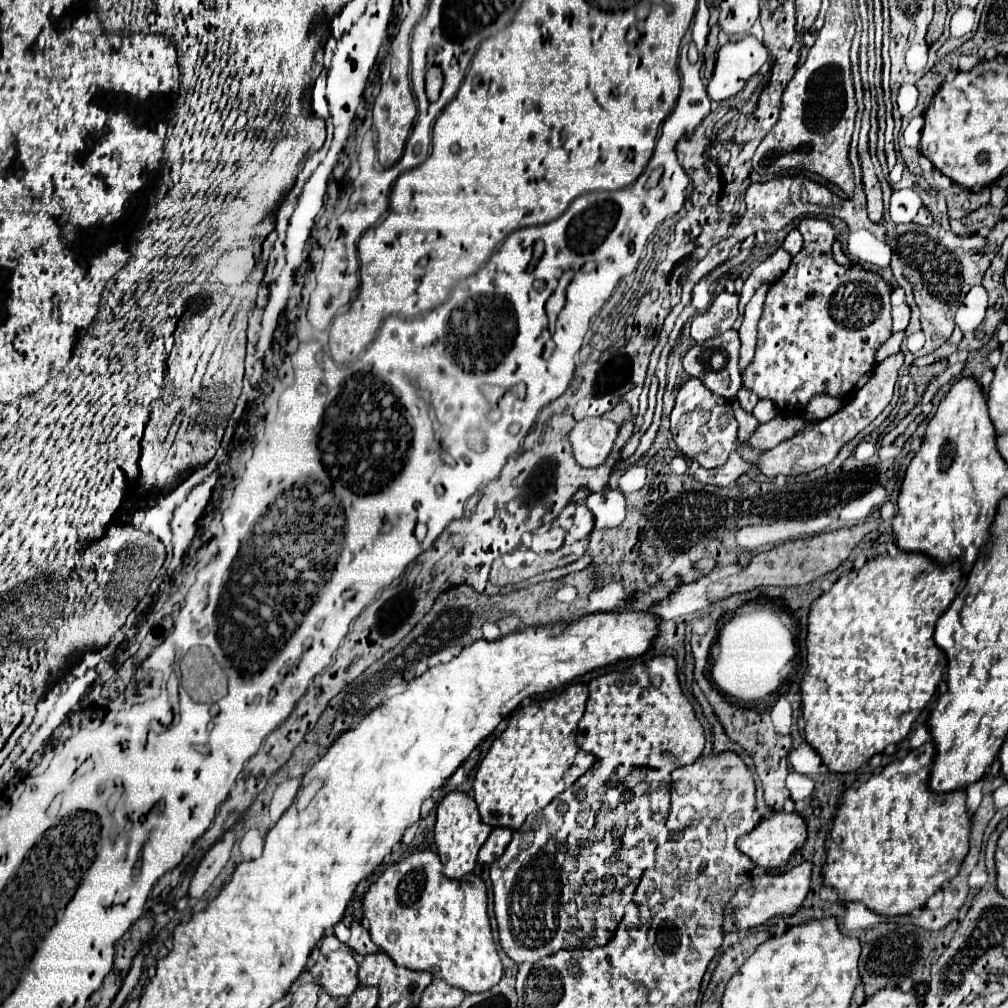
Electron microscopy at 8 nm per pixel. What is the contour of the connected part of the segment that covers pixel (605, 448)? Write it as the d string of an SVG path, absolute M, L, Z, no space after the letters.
M583 418L569 434L573 458L583 468L593 468L605 462L615 442L619 426L605 418Z

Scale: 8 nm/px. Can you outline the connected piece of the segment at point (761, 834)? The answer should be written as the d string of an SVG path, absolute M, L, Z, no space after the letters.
M773 812L769 818L763 818L755 830L737 840L737 848L753 860L753 864L763 868L783 866L795 850L799 850L807 840L807 822L797 812Z

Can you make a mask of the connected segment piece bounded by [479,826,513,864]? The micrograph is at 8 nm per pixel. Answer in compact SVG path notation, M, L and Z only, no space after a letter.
M499 826L493 828L485 846L481 846L481 850L479 850L479 862L493 864L495 860L499 860L505 852L507 844L511 842L511 834L513 834L513 830L501 830Z

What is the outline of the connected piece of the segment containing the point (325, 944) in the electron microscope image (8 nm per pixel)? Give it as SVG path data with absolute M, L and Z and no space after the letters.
M325 936L321 940L319 958L311 968L313 982L317 982L331 996L353 994L357 982L357 960L347 944L339 942L337 936Z

